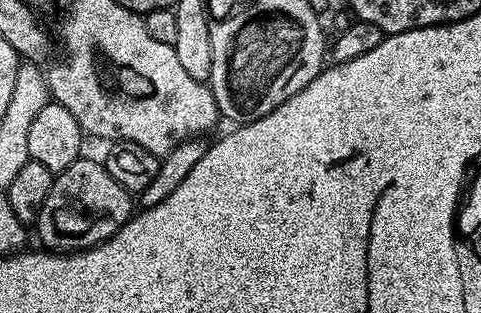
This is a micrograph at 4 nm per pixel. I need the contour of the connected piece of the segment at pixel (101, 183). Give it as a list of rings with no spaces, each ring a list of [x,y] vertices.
[[[82,157],[76,159],[67,169],[63,169],[60,173],[54,178],[53,184],[51,185],[51,193],[47,193],[47,201],[43,201],[43,209],[39,213],[35,224],[35,230],[37,230],[37,235],[41,238],[40,246],[47,251],[56,251],[58,253],[72,253],[74,251],[86,251],[88,247],[94,247],[99,245],[103,241],[107,241],[116,231],[123,226],[126,221],[131,218],[135,211],[135,203],[131,200],[130,192],[123,189],[123,185],[119,185],[119,181],[115,181],[115,177],[111,177],[111,173],[107,173],[104,162],[98,161],[97,163],[93,159],[88,159],[88,157]]]

